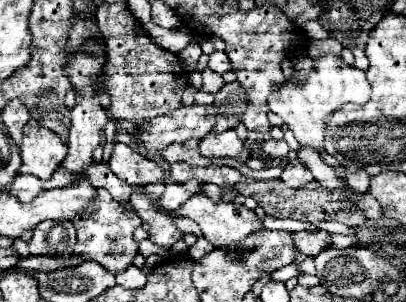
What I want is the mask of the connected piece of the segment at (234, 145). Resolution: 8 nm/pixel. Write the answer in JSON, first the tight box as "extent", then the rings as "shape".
{"extent":[200,130,252,162],"shape":[[[226,130],[222,134],[208,134],[204,140],[200,140],[200,150],[204,156],[230,156],[236,160],[246,162],[252,152],[246,148],[234,130]]]}

